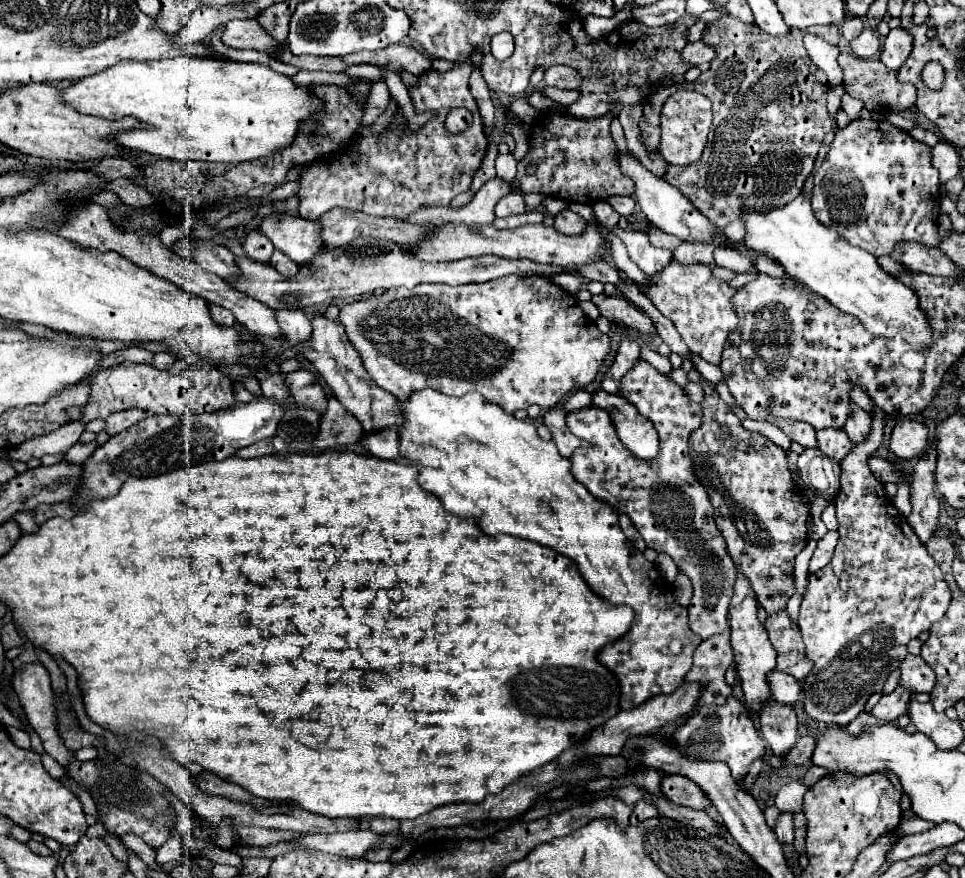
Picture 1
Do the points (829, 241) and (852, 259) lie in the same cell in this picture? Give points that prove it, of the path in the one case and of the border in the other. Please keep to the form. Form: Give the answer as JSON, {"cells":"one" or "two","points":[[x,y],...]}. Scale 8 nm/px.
{"cells":"one","points":[[835,257]]}

